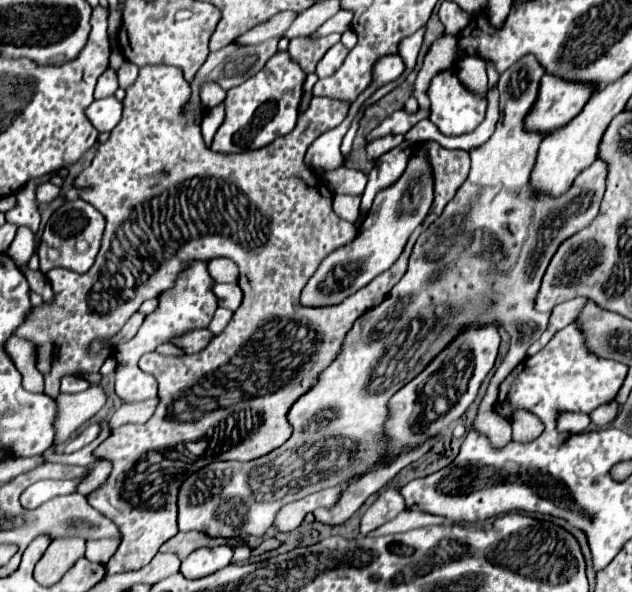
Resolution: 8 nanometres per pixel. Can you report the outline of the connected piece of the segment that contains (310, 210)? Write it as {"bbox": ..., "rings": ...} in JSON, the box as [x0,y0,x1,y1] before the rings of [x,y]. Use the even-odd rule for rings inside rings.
{"bbox":[17,65,471,575],"rings":[[[165,65],[141,67],[139,77],[127,89],[121,123],[111,131],[111,137],[97,147],[93,163],[73,181],[73,187],[83,189],[79,199],[91,203],[105,217],[107,225],[95,265],[85,274],[59,267],[51,269],[47,279],[53,287],[55,303],[33,309],[25,325],[17,329],[19,337],[27,337],[37,345],[37,369],[45,375],[47,395],[57,397],[59,379],[63,375],[99,372],[103,361],[112,355],[113,350],[104,347],[99,355],[91,355],[91,343],[115,335],[143,301],[165,293],[167,285],[173,285],[191,261],[211,261],[215,257],[235,261],[239,267],[239,287],[243,291],[243,301],[233,313],[229,325],[215,335],[205,349],[195,355],[181,357],[147,353],[147,357],[141,359],[141,369],[149,369],[149,373],[159,381],[161,405],[157,407],[157,413],[143,425],[129,423],[113,429],[113,433],[95,449],[97,457],[113,461],[113,473],[105,485],[87,497],[87,501],[105,517],[115,521],[121,531],[121,545],[105,565],[107,575],[145,567],[151,557],[155,557],[159,547],[177,535],[177,489],[187,473],[195,473],[213,461],[251,461],[263,457],[291,437],[293,427],[287,421],[291,405],[305,395],[317,383],[319,375],[339,357],[345,335],[351,331],[357,317],[377,307],[393,285],[405,275],[417,237],[441,215],[443,207],[467,179],[471,163],[469,153],[449,151],[435,141],[427,141],[435,177],[435,201],[431,207],[431,217],[427,217],[421,227],[413,231],[403,255],[389,271],[375,277],[367,287],[357,291],[353,297],[347,297],[341,305],[303,307],[299,303],[299,295],[311,273],[329,253],[353,241],[357,233],[353,223],[347,223],[333,211],[333,195],[323,179],[303,163],[307,147],[321,133],[335,129],[345,119],[347,109],[341,101],[329,101],[325,97],[313,97],[311,103],[313,105],[299,115],[293,133],[279,137],[273,145],[253,153],[221,155],[203,145],[201,119],[204,108],[203,105],[197,107],[197,117],[191,117],[191,87],[187,85],[182,71]],[[45,343],[53,347],[53,359],[49,365],[45,363]]]}

